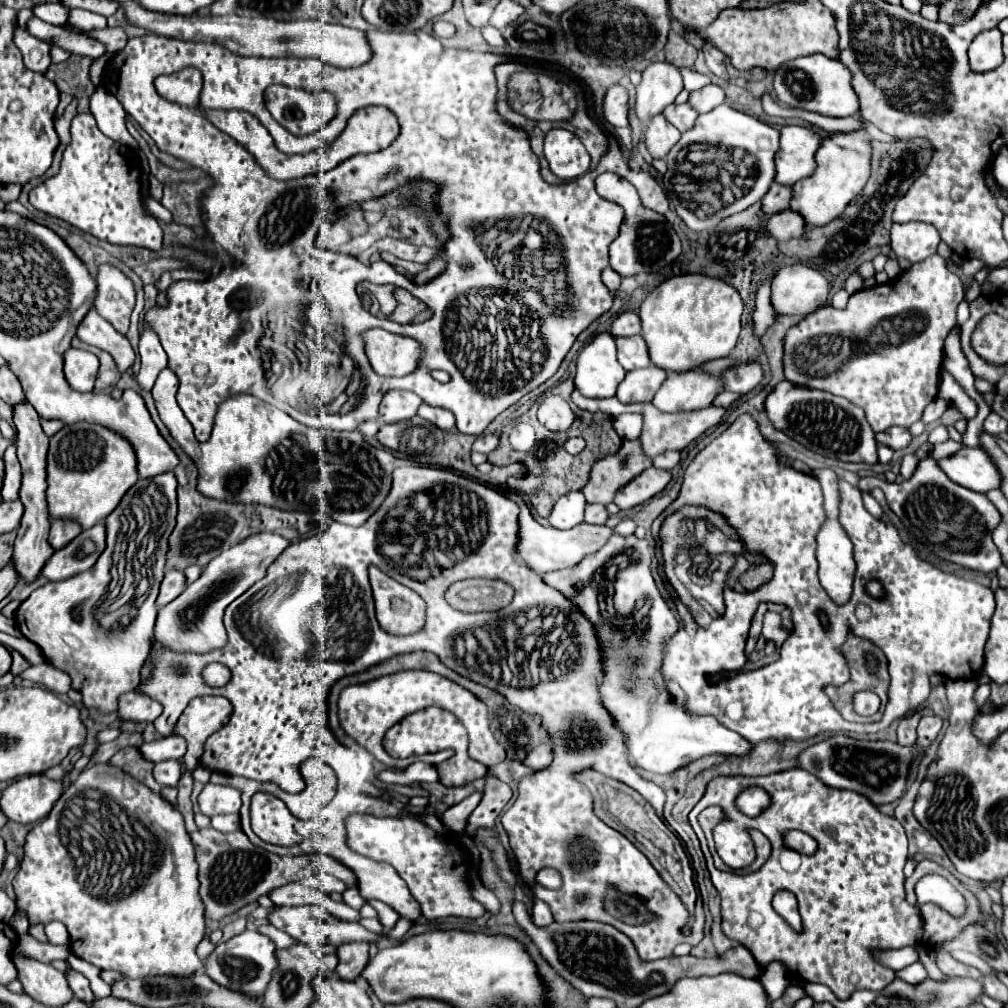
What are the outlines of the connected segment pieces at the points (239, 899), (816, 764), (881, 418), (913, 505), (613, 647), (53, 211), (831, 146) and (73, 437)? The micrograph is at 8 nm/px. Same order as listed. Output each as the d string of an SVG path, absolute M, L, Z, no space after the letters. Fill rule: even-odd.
M214 828L198 830L198 880L200 880L200 896L206 906L206 916L210 920L222 920L240 908L256 902L260 896L270 894L274 888L280 888L288 882L296 882L310 872L336 872L338 862L328 856L278 856L270 854L258 846L254 846L242 830L222 834Z
M931 714L922 716L917 727L918 746L916 750L904 748L892 742L870 742L870 740L854 740L844 734L836 734L824 742L814 744L806 752L800 754L800 768L816 774L824 784L832 788L854 790L862 796L868 796L876 806L894 802L904 794L904 782L908 774L908 766L916 754L924 754L928 744L936 738L942 728L942 718Z
M932 254L930 258L912 264L912 268L904 270L896 280L852 294L844 310L822 306L792 326L784 338L784 376L794 384L826 390L860 406L874 432L882 432L890 426L908 428L912 424L888 422L916 422L926 404L936 398L944 356L942 344L950 328L956 324L956 308L962 298L964 290L960 278L948 270L942 256Z
M934 458L922 460L910 480L904 480L902 484L886 482L886 500L890 510L902 520L914 538L928 546L938 558L984 574L996 572L1002 564L1000 552L992 542L992 530L1002 520L998 508L986 498L986 494L954 484L936 466Z
M612 536L598 552L582 558L578 564L546 572L542 578L592 622L604 668L598 688L600 702L622 732L626 748L638 766L656 774L670 774L702 756L748 754L750 744L744 738L722 726L714 716L690 714L690 710L678 706L664 684L664 642L678 632L678 620L662 600L650 574L654 554L654 540Z
M90 112L76 114L70 126L72 140L64 150L60 172L30 190L30 204L44 214L66 220L82 232L120 246L160 250L164 232L160 222L142 208L139 159L129 148L104 136Z
M840 132L826 138L816 152L816 172L792 186L790 210L798 212L804 218L806 226L826 226L834 218L838 218L848 202L860 194L864 182L870 176L870 152L866 132Z
M88 422L64 426L50 438L46 474L50 520L74 520L82 530L102 522L118 506L126 490L138 480L132 446L122 436L116 436L116 432Z

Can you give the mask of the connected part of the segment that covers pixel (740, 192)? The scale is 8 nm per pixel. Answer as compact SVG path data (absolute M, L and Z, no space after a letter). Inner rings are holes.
M720 104L714 110L700 114L694 128L682 134L680 142L668 154L668 170L664 174L664 188L674 212L686 222L690 230L716 228L724 218L750 208L770 188L774 178L774 154L778 150L780 132L756 118L734 110L728 104Z

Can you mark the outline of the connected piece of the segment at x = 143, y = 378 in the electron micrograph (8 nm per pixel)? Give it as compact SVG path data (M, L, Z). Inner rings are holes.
M144 330L140 336L140 346L138 346L140 358L142 358L142 366L134 376L134 380L146 390L150 392L154 386L154 380L160 372L162 366L167 366L167 355L164 348L160 346L158 336L152 330Z

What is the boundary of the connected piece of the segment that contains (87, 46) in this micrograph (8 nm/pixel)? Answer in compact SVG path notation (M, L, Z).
M30 18L28 24L26 24L26 30L32 36L48 42L50 46L60 46L66 52L80 54L80 56L90 56L92 60L100 58L106 52L104 46L96 38L90 38L90 36L74 32L74 30L66 30L64 26L62 28L50 26L46 22L40 22L38 18Z

